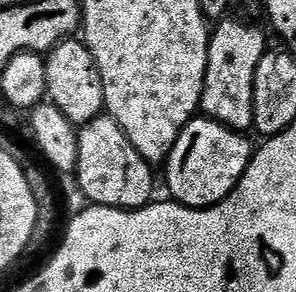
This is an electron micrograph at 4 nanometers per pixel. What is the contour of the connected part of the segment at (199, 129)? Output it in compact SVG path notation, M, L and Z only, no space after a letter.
M193 118L182 134L178 134L178 142L174 142L174 150L170 150L163 169L168 179L168 192L172 195L169 197L188 208L209 208L225 200L238 186L242 174L246 174L246 166L252 161L254 144L248 138L216 120Z

